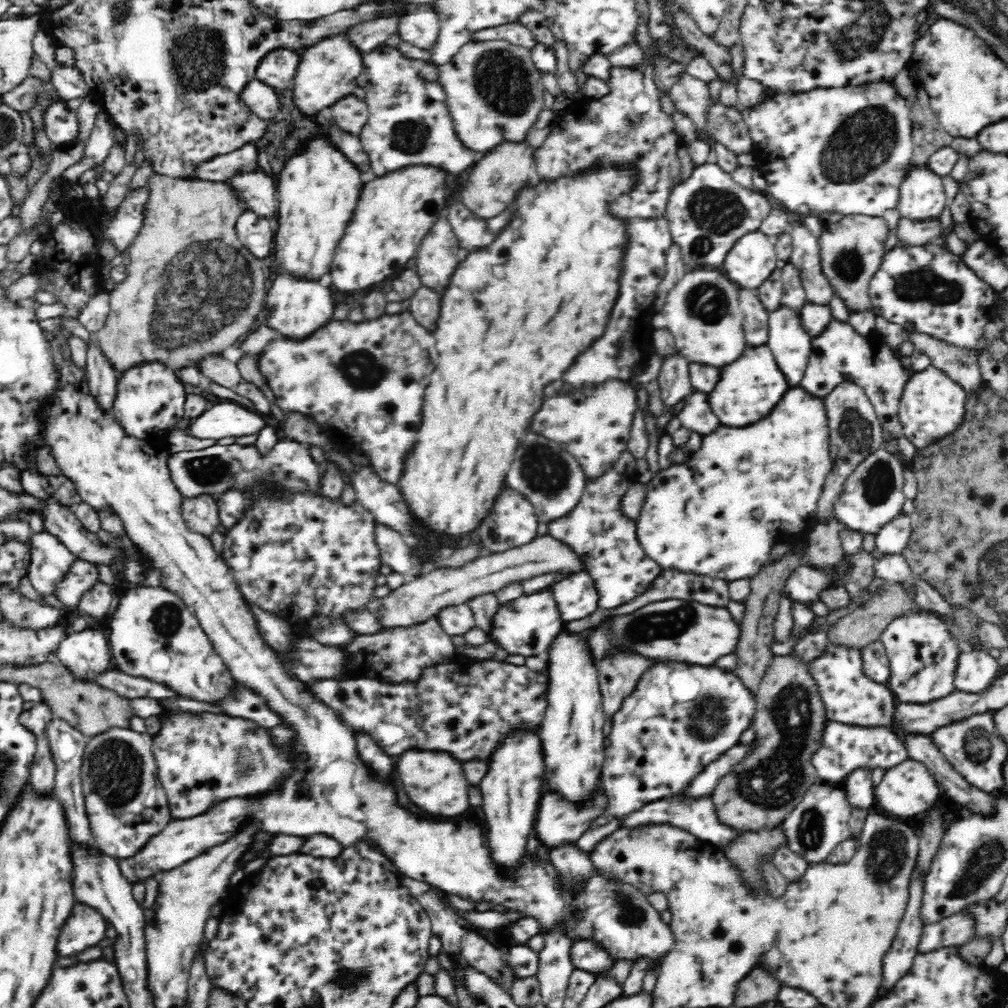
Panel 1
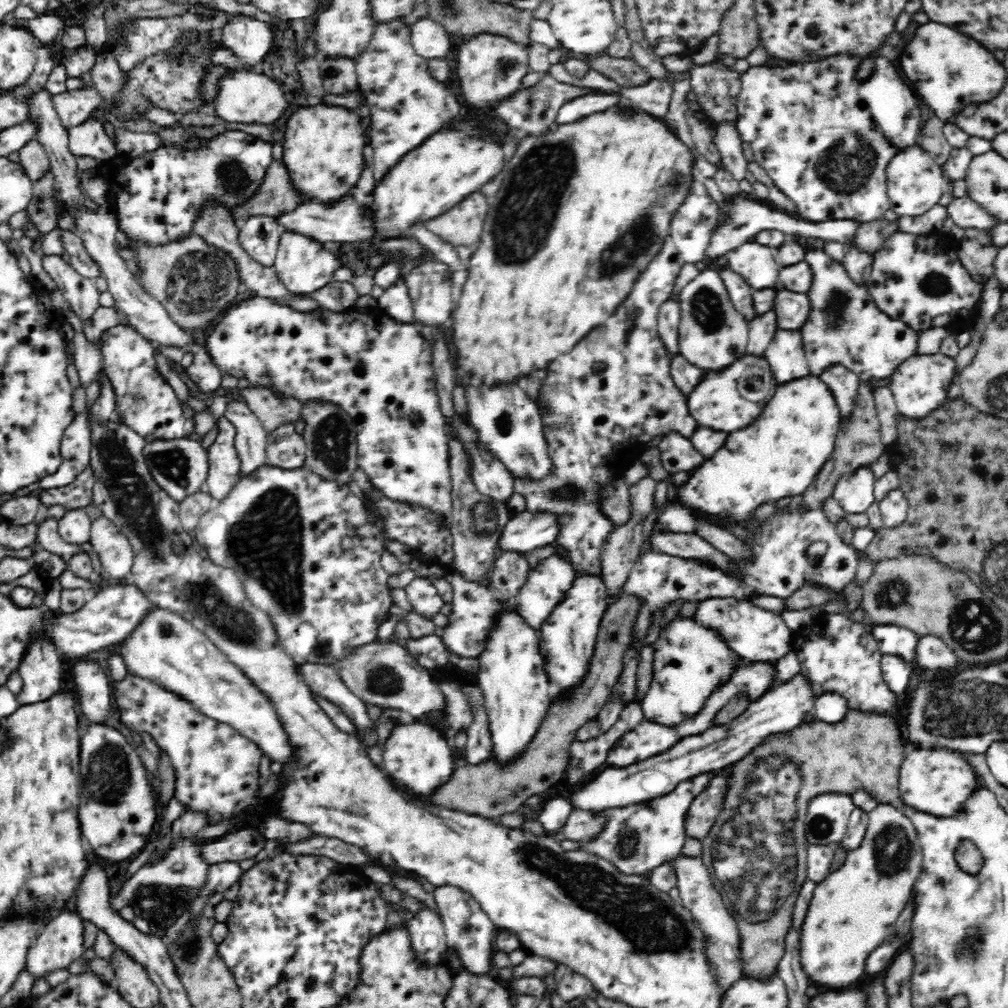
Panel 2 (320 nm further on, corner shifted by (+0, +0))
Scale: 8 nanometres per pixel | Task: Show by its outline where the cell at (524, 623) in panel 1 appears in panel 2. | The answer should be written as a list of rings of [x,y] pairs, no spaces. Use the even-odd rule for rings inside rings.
[[[445,567],[445,579],[452,585],[453,597],[452,611],[448,616],[448,624],[444,627],[444,640],[446,650],[462,657],[478,659],[487,647],[487,640],[496,630],[500,616],[507,612],[510,605],[505,604],[495,595],[495,592],[484,584],[466,582],[455,569]]]

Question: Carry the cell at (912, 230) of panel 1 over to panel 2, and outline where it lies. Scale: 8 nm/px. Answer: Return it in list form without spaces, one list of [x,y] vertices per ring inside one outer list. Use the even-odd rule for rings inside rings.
[[[967,197],[953,199],[946,207],[946,215],[956,226],[963,229],[974,228],[986,231],[998,224],[998,221],[994,221],[986,214],[984,208],[978,207],[978,204]]]

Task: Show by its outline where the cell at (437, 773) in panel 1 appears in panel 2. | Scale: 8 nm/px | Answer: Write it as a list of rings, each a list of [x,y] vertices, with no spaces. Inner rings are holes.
[[[425,722],[397,723],[383,750],[383,762],[386,770],[400,783],[411,788],[416,797],[432,795],[438,788],[451,779],[454,774],[454,751],[450,741],[438,730],[427,726]]]

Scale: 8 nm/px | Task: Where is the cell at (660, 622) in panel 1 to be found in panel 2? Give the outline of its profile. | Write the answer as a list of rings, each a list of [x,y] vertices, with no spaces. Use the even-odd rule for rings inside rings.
[[[712,597],[697,601],[691,619],[720,638],[730,652],[749,661],[770,661],[793,649],[796,633],[786,625],[781,615],[736,597]]]

